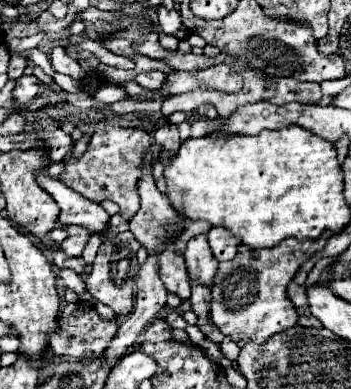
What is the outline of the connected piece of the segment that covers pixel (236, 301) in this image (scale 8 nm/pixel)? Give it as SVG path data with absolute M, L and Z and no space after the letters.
M324 230L316 240L284 240L272 250L250 250L240 246L238 254L230 262L222 262L212 286L212 322L230 336L238 346L244 342L266 342L272 334L282 332L298 322L292 302L288 302L286 286L294 278L296 270L310 260L316 252L324 250L330 232Z

